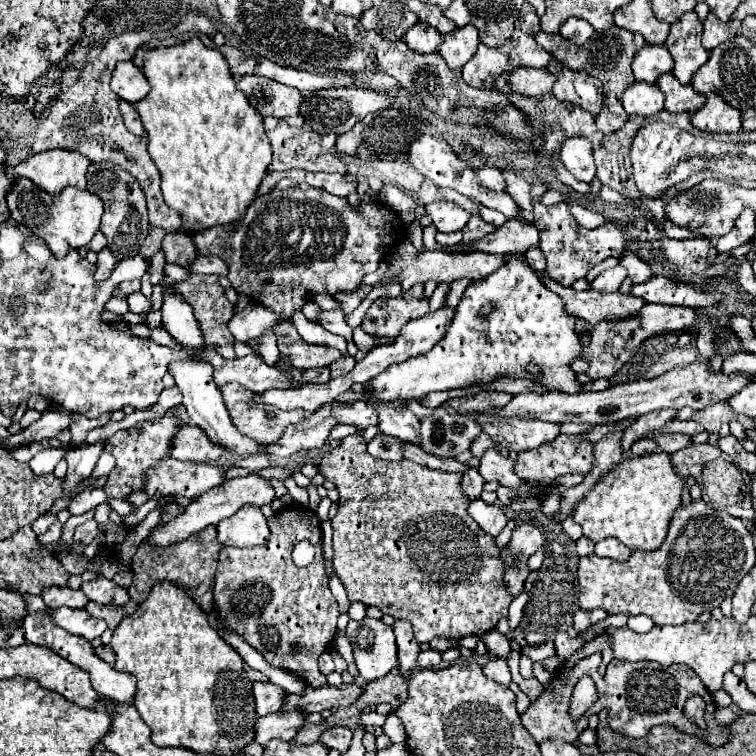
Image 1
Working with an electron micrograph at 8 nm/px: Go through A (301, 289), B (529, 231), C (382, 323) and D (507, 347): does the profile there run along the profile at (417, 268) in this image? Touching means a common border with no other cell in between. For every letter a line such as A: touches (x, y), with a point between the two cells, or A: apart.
A: touches (393, 247)
B: touches (489, 253)
C: touches (412, 286)
D: touches (493, 271)

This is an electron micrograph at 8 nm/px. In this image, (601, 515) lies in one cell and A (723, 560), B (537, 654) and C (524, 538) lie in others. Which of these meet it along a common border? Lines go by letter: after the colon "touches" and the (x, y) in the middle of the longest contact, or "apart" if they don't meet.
A: touches (664, 538)
B: apart
C: apart

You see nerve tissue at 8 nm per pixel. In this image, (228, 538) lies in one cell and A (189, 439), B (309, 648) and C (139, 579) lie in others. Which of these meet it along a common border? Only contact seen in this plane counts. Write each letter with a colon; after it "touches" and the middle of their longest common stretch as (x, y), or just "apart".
A: apart
B: touches (254, 546)
C: touches (216, 536)

